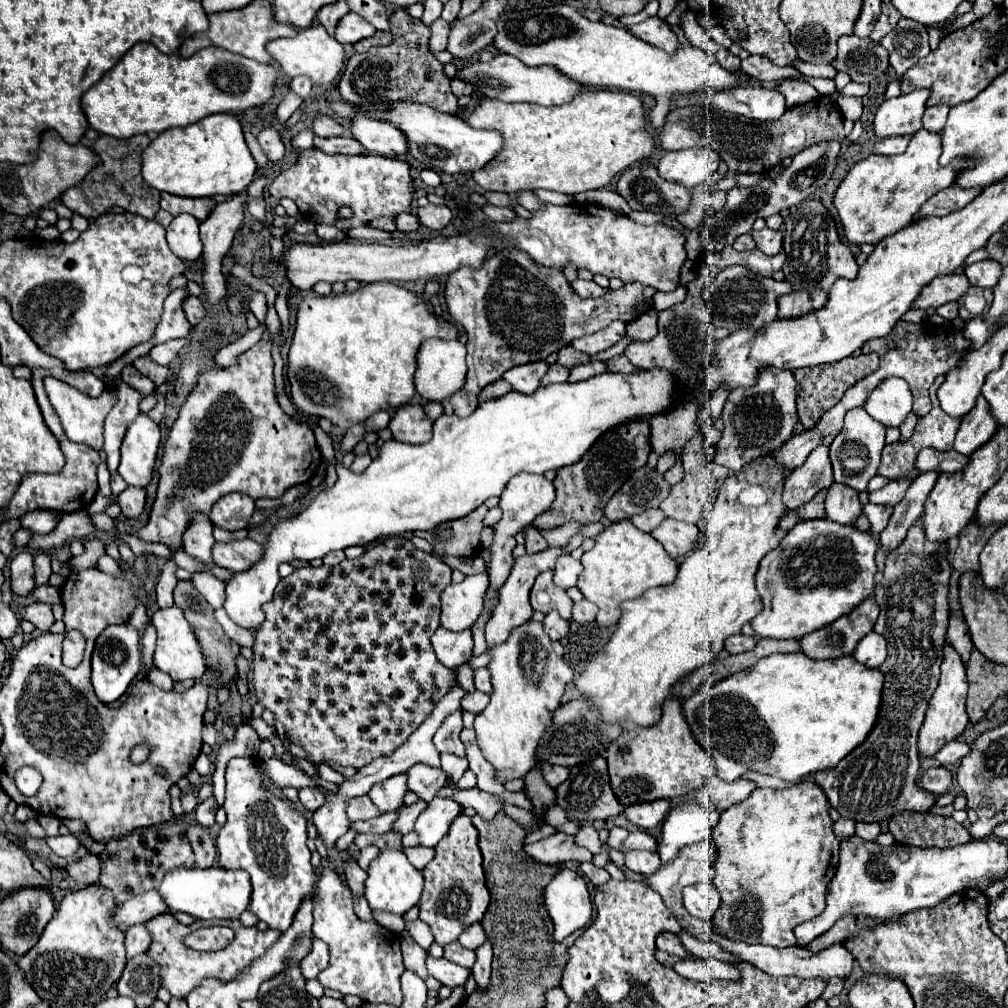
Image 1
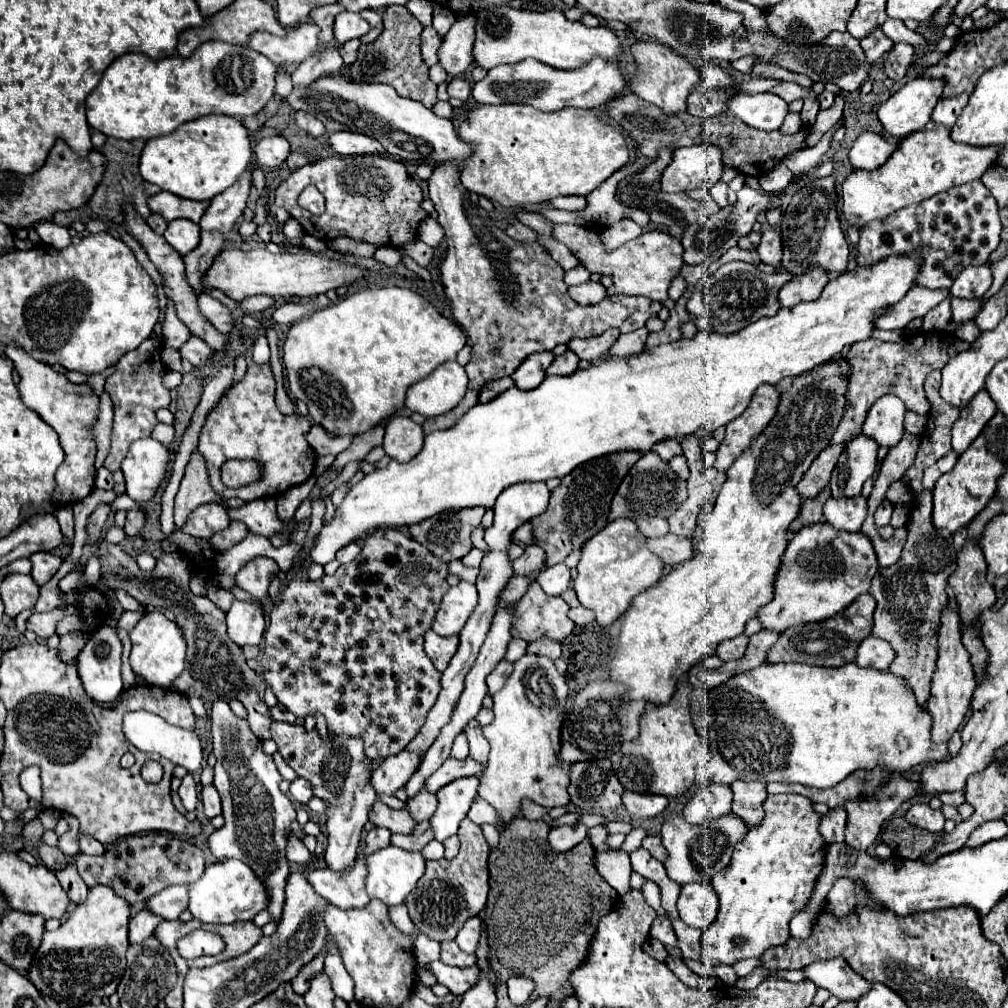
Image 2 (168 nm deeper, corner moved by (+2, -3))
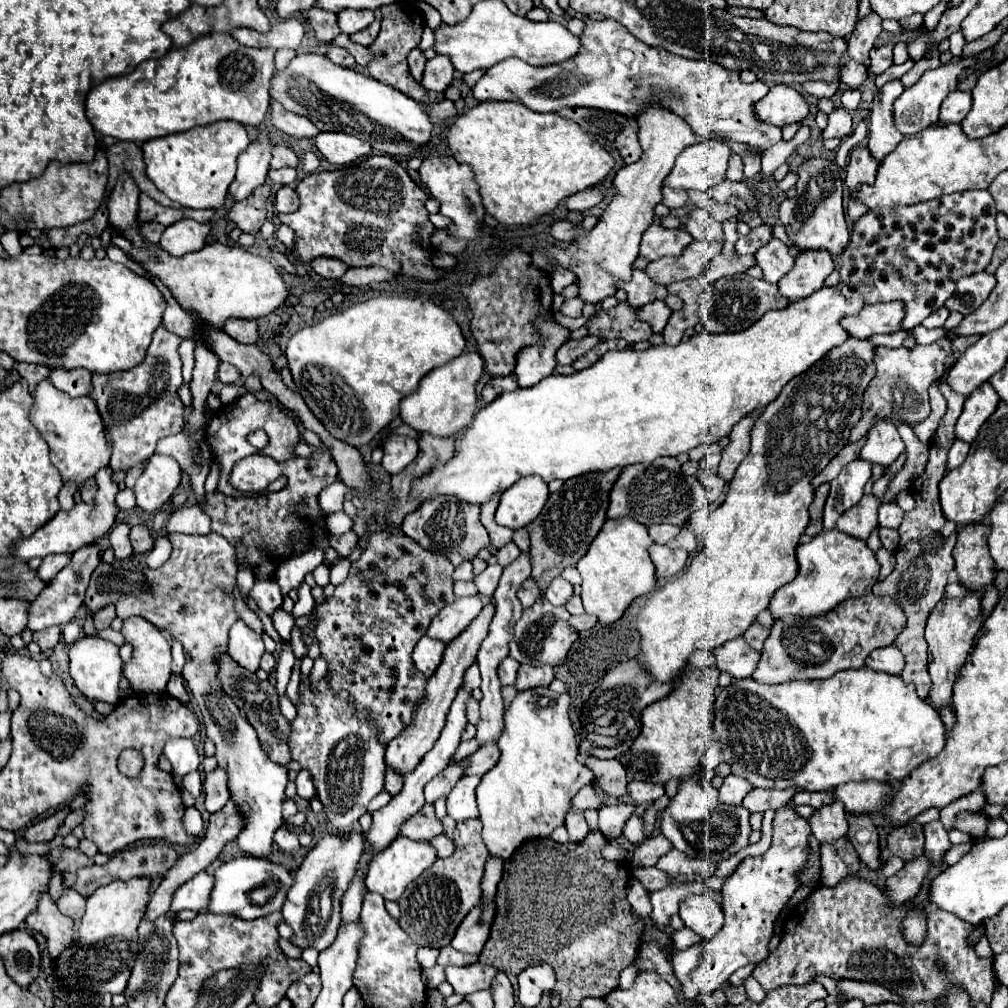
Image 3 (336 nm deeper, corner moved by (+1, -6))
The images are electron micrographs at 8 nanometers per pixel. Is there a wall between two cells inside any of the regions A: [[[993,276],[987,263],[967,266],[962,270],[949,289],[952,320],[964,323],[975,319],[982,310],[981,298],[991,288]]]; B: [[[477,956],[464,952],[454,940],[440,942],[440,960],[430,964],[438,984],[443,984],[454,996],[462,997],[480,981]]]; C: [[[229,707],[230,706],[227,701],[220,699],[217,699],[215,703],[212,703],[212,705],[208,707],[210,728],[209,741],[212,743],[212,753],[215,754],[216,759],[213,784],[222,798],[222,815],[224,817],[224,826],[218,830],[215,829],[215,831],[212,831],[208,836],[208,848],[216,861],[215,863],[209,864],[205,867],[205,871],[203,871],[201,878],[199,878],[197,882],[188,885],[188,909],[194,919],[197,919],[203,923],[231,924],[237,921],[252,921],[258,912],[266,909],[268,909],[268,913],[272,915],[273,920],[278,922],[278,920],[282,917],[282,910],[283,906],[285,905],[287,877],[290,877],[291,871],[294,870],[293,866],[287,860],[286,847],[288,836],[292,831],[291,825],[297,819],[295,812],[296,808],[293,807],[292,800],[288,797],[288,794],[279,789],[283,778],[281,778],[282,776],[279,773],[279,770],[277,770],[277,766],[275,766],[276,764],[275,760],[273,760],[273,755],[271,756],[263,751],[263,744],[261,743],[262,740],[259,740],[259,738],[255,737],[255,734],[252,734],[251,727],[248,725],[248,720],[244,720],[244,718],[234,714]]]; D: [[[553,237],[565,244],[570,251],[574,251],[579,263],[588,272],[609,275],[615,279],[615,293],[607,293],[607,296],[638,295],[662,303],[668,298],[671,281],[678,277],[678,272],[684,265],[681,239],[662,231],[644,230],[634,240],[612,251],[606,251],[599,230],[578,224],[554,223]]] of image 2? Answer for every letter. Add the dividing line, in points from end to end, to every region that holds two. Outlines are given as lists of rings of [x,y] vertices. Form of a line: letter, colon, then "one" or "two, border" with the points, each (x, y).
A: two, border (951, 297), (966, 298), (980, 299)
B: two, border (439, 961), (458, 967), (475, 965)
C: two, border (216, 861), (233, 857), (246, 863), (266, 889), (268, 908)
D: one

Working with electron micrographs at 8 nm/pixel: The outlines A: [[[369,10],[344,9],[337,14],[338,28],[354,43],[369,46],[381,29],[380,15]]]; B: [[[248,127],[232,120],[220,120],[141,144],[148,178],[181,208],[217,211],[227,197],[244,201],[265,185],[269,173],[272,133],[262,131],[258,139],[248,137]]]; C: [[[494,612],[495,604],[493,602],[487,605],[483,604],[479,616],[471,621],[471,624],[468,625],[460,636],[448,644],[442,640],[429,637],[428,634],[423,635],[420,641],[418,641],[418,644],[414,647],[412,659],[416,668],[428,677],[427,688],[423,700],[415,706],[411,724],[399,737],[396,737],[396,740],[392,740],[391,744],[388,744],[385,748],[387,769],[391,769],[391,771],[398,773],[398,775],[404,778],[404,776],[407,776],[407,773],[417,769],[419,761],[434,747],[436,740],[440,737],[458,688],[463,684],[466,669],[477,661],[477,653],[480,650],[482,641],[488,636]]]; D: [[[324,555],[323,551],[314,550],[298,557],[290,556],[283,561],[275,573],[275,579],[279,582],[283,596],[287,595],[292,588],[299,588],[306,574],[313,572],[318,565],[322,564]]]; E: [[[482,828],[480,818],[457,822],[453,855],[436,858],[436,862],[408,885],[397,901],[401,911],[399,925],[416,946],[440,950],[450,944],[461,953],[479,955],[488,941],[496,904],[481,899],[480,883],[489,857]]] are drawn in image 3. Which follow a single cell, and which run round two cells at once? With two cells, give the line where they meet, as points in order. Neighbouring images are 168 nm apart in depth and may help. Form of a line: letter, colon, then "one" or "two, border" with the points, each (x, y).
A: two, border (374, 18), (365, 28), (349, 36)
B: two, border (252, 138), (236, 159), (236, 172), (226, 191), (227, 196)
C: two, border (447, 644), (441, 656), (441, 661), (429, 678)
D: one
E: two, border (482, 901), (467, 913), (449, 943)

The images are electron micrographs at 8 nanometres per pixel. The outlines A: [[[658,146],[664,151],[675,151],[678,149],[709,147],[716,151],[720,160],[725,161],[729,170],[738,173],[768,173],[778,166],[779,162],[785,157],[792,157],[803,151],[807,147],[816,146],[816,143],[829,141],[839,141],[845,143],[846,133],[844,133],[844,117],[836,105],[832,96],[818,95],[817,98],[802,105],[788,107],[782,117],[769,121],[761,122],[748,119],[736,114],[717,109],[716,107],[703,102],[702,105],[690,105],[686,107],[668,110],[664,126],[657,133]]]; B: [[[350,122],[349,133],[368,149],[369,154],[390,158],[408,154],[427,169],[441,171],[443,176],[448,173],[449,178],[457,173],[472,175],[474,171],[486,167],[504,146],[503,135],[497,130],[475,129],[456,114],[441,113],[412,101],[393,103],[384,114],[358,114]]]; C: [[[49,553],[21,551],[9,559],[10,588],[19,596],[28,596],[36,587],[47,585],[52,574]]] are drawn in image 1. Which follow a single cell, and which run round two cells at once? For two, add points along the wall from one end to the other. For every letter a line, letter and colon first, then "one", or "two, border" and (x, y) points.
A: one
B: two, border (373, 116), (389, 121), (404, 134), (408, 143), (408, 153)
C: two, border (34, 553), (33, 581), (35, 587)

